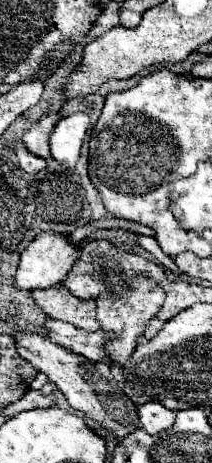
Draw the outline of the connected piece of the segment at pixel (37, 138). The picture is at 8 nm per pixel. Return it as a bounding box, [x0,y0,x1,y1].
[23,112,63,158]

